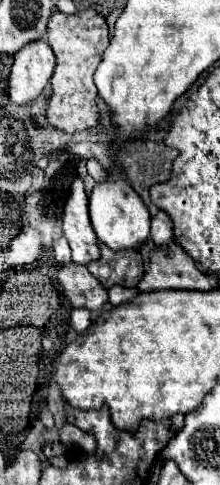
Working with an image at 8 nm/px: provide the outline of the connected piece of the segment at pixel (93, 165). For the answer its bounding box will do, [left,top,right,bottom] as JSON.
[86,158,108,182]

